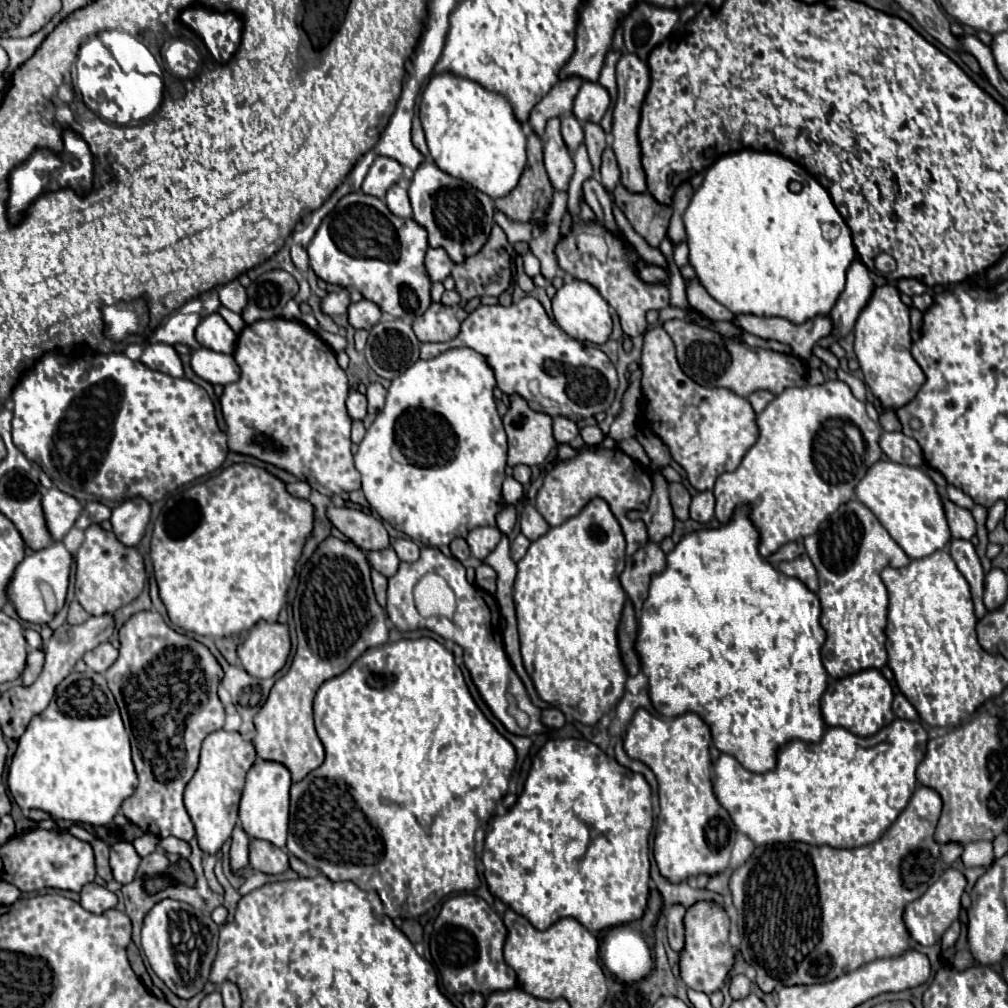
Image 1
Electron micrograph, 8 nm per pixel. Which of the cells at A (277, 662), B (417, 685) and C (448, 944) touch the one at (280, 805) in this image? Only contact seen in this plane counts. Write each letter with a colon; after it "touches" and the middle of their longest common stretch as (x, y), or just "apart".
A: apart
B: touches (289, 815)
C: apart

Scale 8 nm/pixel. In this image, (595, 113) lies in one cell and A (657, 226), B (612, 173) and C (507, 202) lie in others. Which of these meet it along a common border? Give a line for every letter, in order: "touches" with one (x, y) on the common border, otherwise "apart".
A: apart
B: apart
C: apart

